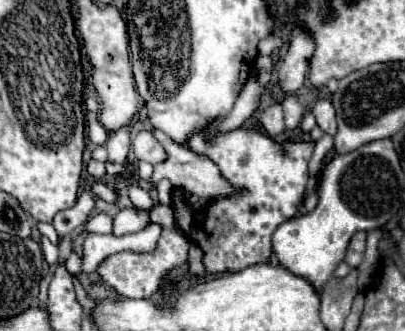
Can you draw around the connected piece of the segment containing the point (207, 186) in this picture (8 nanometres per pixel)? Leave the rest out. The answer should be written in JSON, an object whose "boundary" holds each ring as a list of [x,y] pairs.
{"boundary":[[[153,130],[153,134],[155,134],[155,138],[165,146],[169,158],[167,158],[165,162],[161,162],[161,164],[155,166],[151,180],[139,180],[139,182],[137,182],[141,188],[153,190],[163,178],[169,178],[169,180],[173,182],[173,186],[185,188],[185,190],[189,190],[191,194],[197,194],[197,196],[201,196],[201,198],[205,198],[205,200],[213,200],[213,198],[219,198],[219,196],[235,196],[235,194],[239,194],[239,190],[237,190],[231,182],[223,180],[223,176],[221,176],[219,168],[215,166],[215,162],[211,162],[211,160],[207,160],[205,156],[199,156],[199,154],[191,152],[189,148],[185,148],[185,146],[173,142],[173,140],[171,140],[167,134],[163,134],[161,130]]]}

